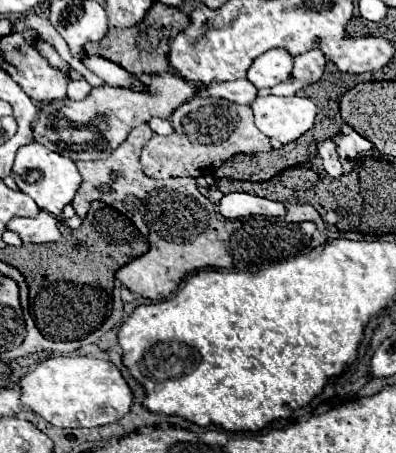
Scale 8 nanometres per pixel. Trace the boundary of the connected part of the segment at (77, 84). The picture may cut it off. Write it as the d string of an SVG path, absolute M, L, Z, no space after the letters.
M73 81L69 83L69 99L71 101L83 101L91 93L91 85L85 81Z

